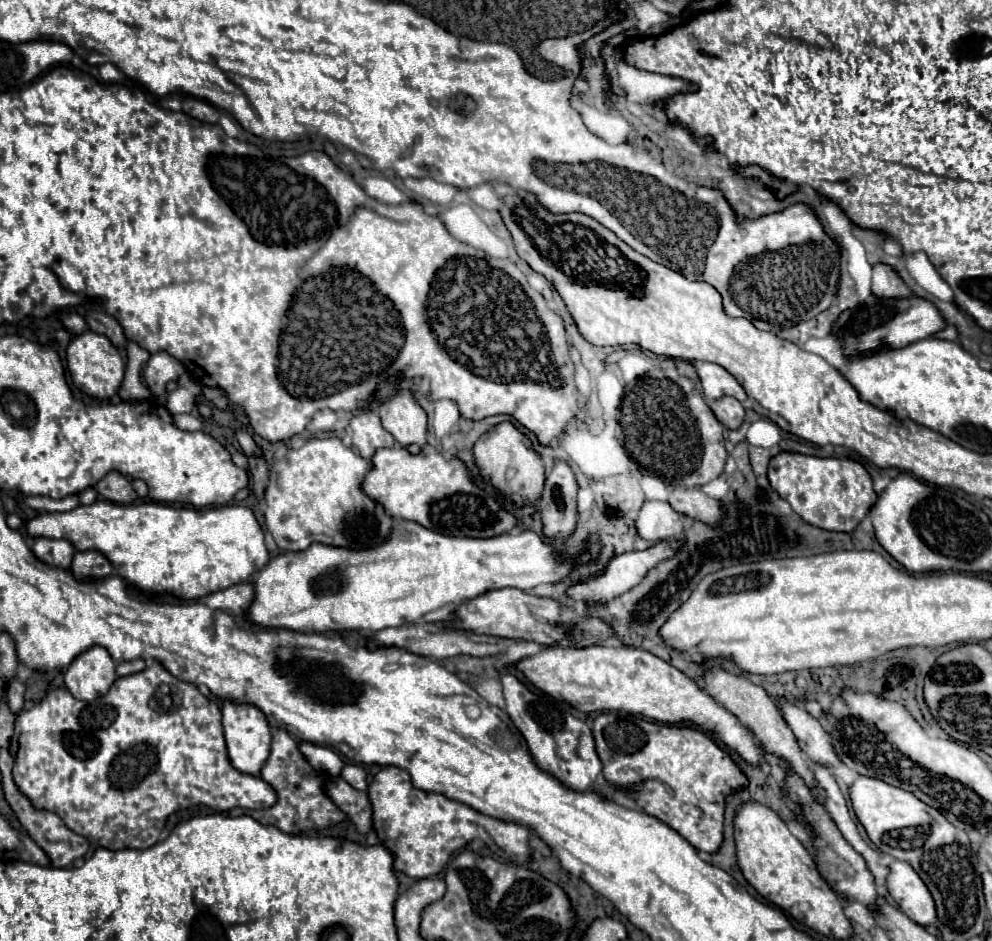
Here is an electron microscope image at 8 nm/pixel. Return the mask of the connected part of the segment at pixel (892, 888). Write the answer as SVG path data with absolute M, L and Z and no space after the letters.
M893 861L887 877L889 895L895 899L899 909L917 925L935 925L937 911L933 897L921 877L905 861Z

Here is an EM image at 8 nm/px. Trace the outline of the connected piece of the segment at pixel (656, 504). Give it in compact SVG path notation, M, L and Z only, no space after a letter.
M645 501L637 521L637 535L647 541L661 541L679 537L683 533L683 515L675 513L669 503L663 501Z

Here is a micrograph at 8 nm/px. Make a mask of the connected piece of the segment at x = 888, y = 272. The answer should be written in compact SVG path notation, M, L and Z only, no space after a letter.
M883 263L873 267L871 291L875 297L881 297L881 299L911 299L913 297L913 293L897 277L897 273L889 265L883 265Z

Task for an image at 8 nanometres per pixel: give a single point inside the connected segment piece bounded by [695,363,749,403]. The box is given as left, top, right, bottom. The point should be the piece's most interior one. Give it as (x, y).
(717, 382)

